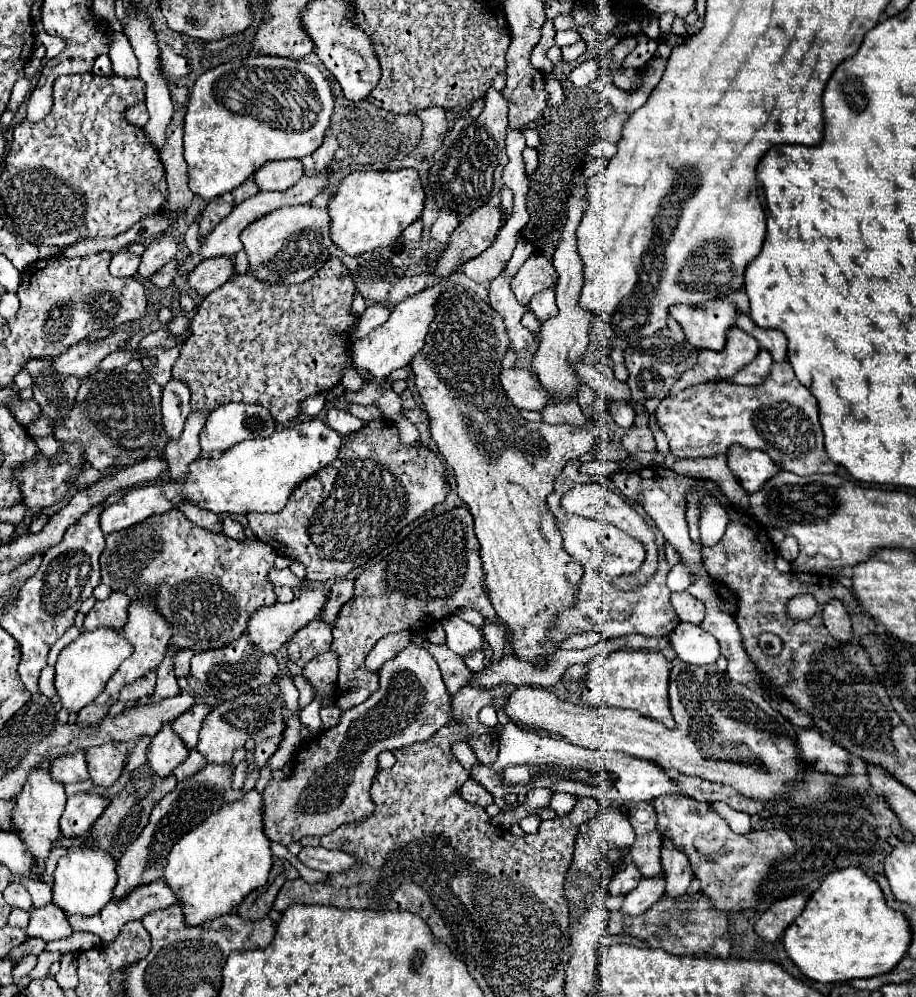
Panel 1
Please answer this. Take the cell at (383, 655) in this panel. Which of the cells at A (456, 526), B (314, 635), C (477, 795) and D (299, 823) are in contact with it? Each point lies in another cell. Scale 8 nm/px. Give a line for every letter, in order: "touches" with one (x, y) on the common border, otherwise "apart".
A: touches (375, 644)
B: apart
C: apart
D: touches (394, 656)

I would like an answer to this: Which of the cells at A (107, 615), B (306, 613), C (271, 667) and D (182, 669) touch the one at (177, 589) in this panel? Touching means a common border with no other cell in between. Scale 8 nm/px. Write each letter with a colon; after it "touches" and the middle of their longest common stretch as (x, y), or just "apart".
A: touches (123, 593)
B: touches (257, 610)
C: touches (221, 647)
D: touches (187, 648)

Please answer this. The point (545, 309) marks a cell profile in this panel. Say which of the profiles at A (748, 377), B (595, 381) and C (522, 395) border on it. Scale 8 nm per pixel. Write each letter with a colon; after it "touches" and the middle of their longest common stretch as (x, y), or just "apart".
A: apart
B: apart
C: apart

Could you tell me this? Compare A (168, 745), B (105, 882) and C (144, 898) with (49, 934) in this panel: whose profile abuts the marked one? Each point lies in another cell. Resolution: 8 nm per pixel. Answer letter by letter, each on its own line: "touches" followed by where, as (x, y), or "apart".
A: apart
B: touches (58, 907)
C: touches (68, 923)

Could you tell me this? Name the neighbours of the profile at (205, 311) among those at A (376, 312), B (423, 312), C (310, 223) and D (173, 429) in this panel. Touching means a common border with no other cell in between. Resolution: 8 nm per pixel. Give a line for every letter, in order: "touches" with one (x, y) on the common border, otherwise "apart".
A: touches (352, 330)
B: touches (351, 356)
C: touches (286, 281)
D: touches (187, 389)

